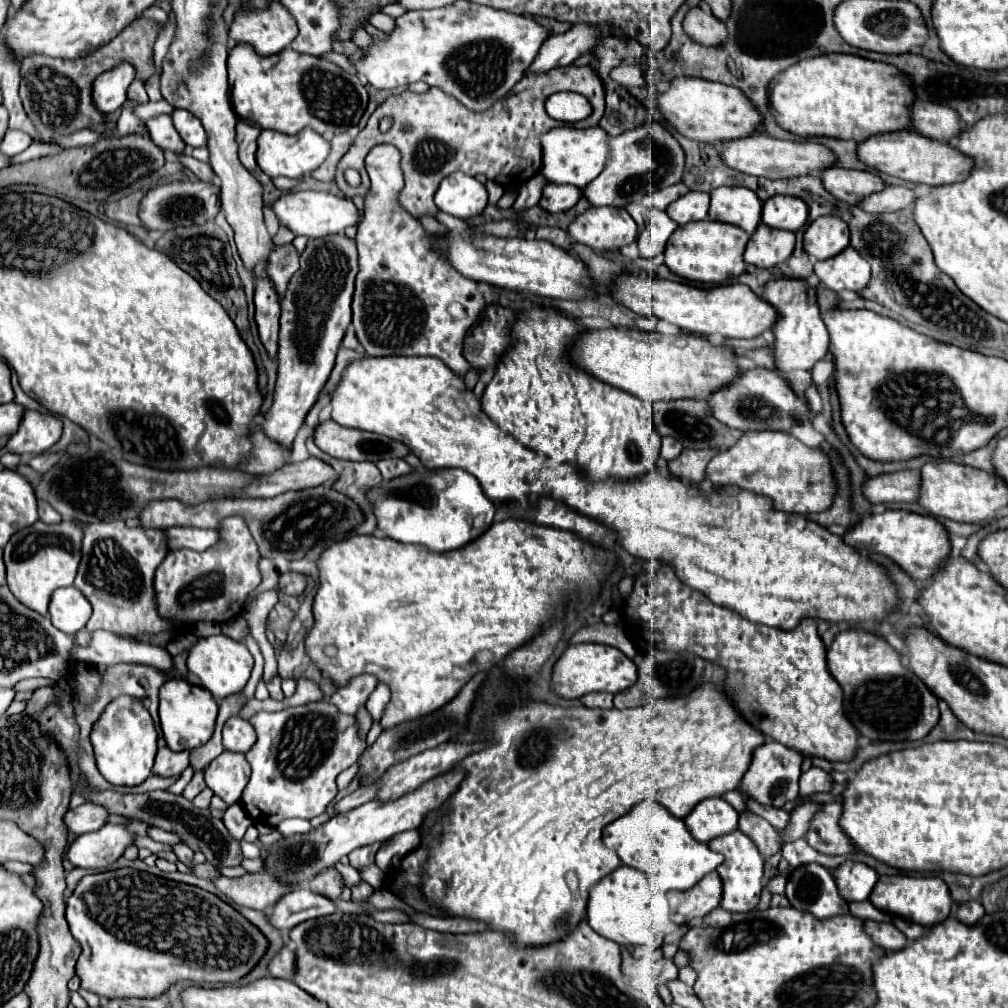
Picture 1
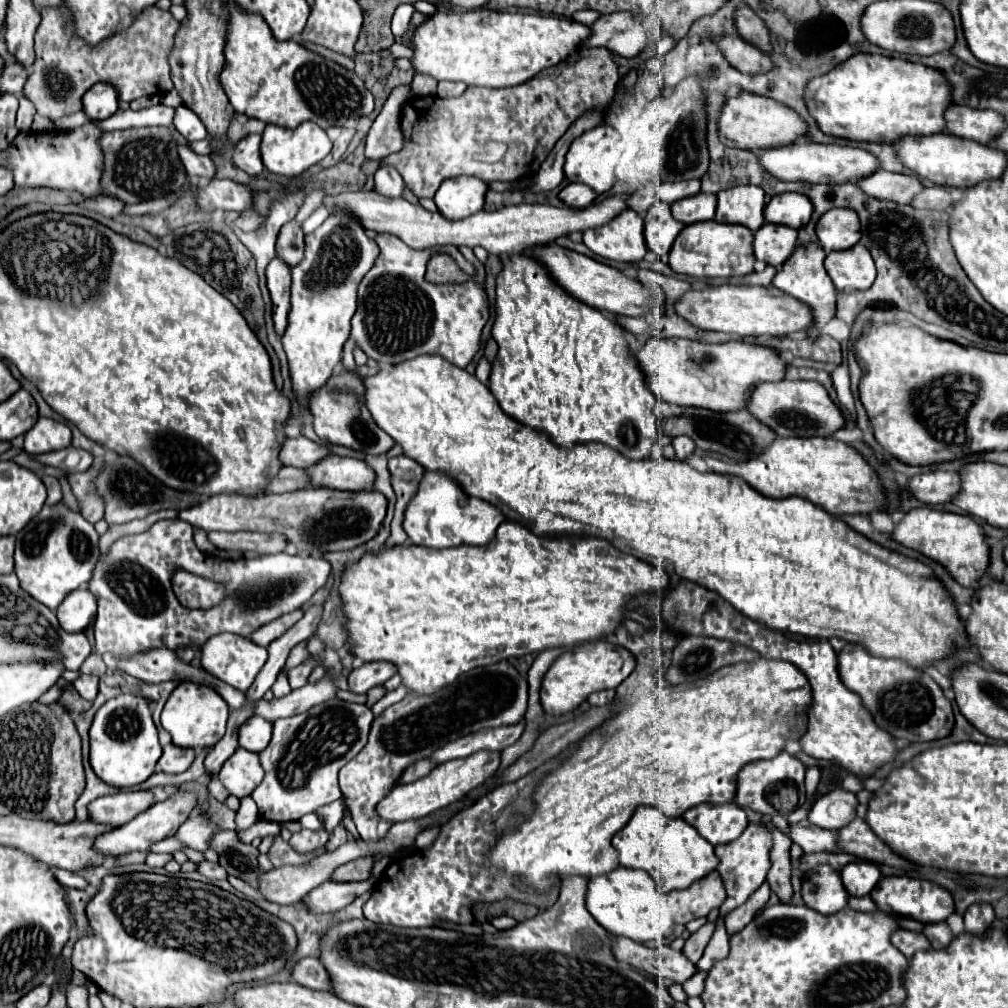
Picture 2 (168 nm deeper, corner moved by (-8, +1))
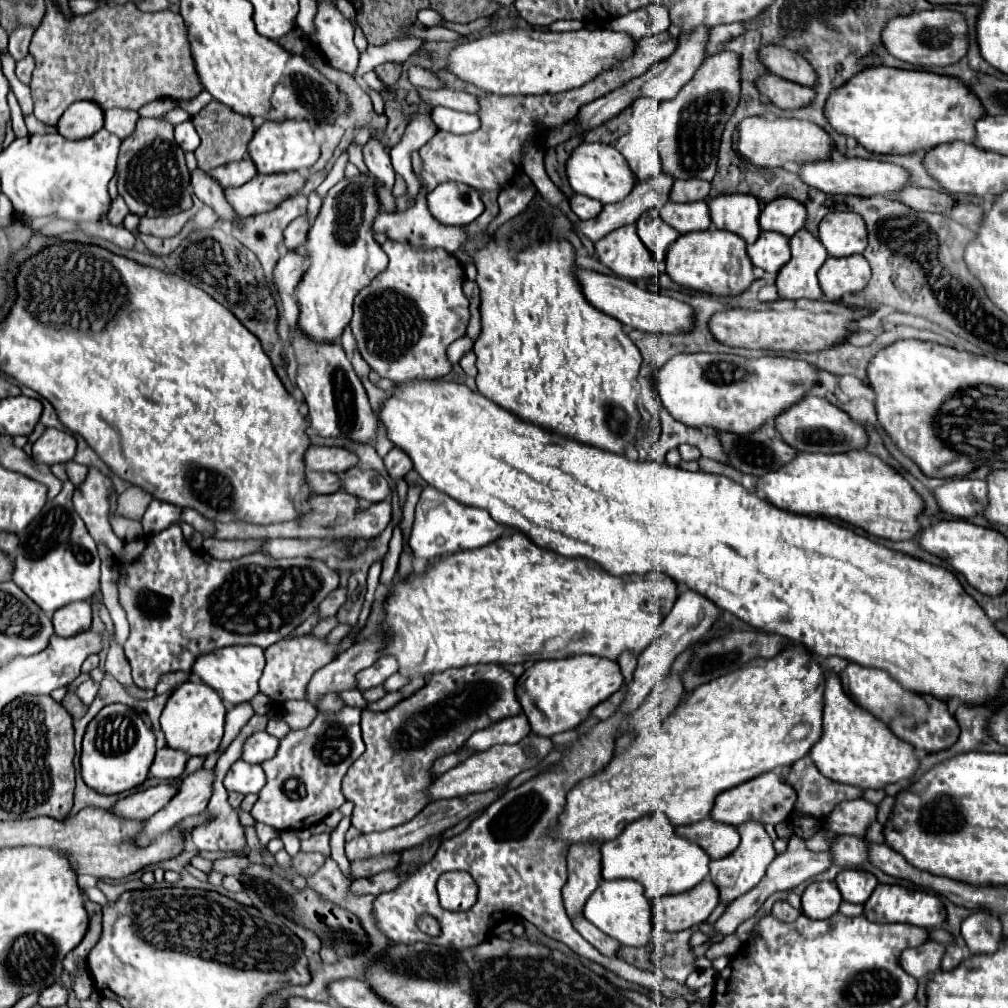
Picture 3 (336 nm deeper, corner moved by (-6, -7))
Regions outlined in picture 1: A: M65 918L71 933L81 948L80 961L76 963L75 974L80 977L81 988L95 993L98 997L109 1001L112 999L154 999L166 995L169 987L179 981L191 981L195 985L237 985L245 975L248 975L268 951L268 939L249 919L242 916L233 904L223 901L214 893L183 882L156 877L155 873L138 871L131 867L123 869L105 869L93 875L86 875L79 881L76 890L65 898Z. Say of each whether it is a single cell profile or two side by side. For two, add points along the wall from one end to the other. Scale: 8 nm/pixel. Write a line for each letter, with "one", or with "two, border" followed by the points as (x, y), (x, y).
A: one

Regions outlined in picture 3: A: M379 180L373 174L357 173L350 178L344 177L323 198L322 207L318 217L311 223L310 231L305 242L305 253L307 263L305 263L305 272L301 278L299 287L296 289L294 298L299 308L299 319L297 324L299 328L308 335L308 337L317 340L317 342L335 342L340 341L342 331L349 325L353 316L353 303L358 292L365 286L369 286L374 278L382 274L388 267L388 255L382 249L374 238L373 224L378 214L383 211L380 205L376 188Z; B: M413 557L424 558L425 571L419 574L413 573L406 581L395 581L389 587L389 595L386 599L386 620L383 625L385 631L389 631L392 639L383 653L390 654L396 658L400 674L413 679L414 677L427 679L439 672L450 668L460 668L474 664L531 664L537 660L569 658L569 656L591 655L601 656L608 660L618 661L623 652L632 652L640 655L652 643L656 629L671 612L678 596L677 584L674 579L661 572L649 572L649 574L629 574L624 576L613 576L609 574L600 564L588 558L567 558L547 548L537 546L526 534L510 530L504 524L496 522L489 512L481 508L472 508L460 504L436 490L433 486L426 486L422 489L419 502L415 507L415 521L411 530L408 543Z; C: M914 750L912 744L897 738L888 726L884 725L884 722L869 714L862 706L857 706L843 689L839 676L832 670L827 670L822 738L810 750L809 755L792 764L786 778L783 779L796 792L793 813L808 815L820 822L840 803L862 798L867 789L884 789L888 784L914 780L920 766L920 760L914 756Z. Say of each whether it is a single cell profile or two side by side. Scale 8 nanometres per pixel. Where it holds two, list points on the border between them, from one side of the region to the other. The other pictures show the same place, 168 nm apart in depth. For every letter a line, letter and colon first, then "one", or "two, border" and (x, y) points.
A: one
B: two, border (509, 530), (494, 541), (481, 547), (462, 549), (439, 557), (437, 556), (425, 562)
C: two, border (809, 754), (809, 757), (823, 775), (840, 783), (858, 785), (865, 790)

